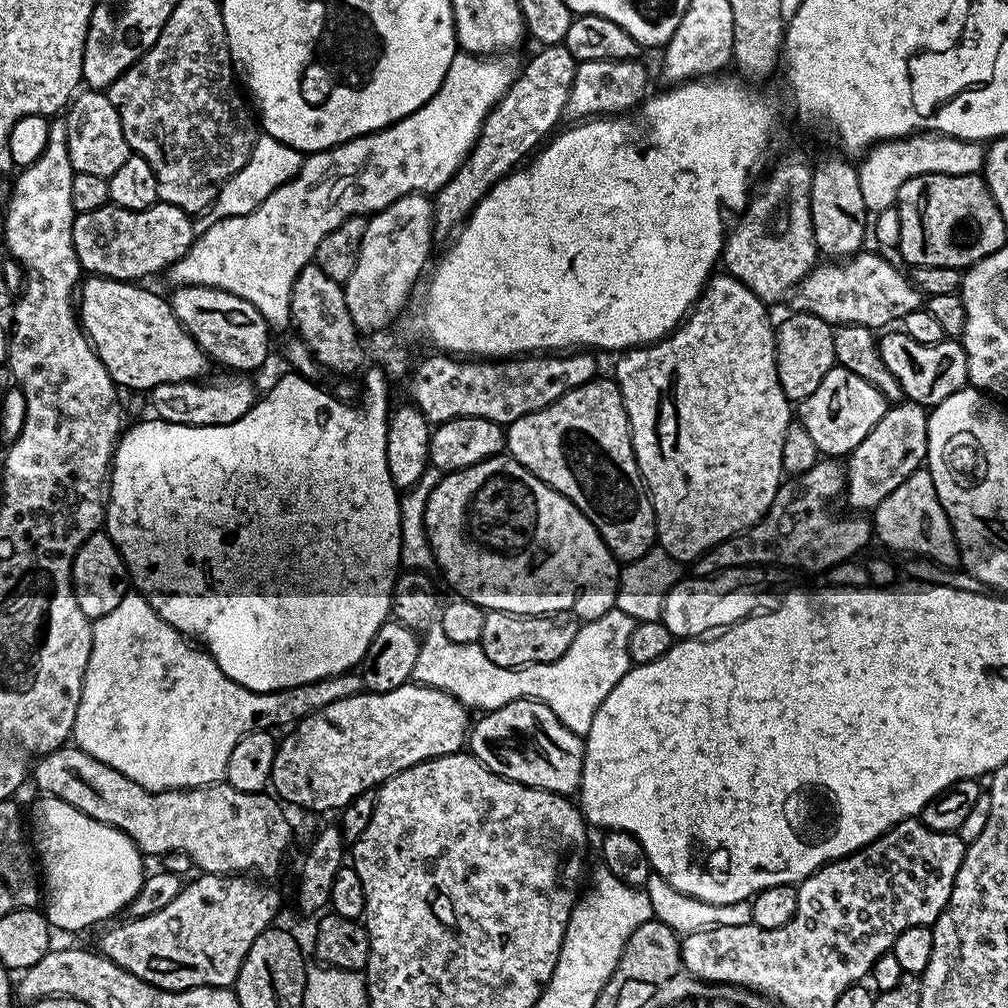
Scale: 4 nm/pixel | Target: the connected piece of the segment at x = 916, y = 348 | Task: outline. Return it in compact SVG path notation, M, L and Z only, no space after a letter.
M888 330L879 337L879 342L886 370L898 378L905 397L925 410L935 408L938 402L950 398L950 394L968 384L968 355L959 339L945 338L934 346L922 346L922 342L914 342L914 338L902 330Z

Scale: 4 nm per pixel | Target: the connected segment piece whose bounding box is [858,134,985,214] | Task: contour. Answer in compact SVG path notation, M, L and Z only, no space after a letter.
M913 134L873 144L863 153L864 161L858 164L864 207L872 214L893 207L898 198L898 190L902 190L902 182L910 182L910 178L918 178L922 174L975 176L983 169L984 154L985 149L979 143L939 134Z

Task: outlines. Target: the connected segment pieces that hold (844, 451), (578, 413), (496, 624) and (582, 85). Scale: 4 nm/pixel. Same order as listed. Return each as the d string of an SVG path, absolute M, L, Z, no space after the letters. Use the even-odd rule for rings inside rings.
M837 366L822 378L818 390L814 390L810 398L799 401L798 423L806 426L821 454L828 458L844 458L856 449L866 434L870 434L870 430L874 430L874 426L878 426L885 411L886 401L882 394L874 390L866 378L858 378L858 374L850 374L850 370Z
M597 378L506 428L506 452L590 518L617 561L642 558L657 543L656 515L632 445L632 431L615 379Z
M486 611L486 623L482 630L479 646L494 662L494 666L507 668L525 668L531 664L554 662L570 650L570 642L574 642L576 628L563 624L563 619L552 614L542 616L523 616L513 612Z
M581 60L576 65L570 102L566 102L569 121L583 122L609 114L627 114L649 95L648 68L634 60Z

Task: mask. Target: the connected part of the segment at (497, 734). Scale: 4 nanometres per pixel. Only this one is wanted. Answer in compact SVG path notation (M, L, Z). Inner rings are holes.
M515 700L501 708L494 708L483 713L480 721L471 725L466 741L466 748L471 755L482 762L494 774L531 788L541 788L556 792L559 796L571 797L580 787L584 769L584 740L574 734L560 721L558 714L550 710L540 700Z

